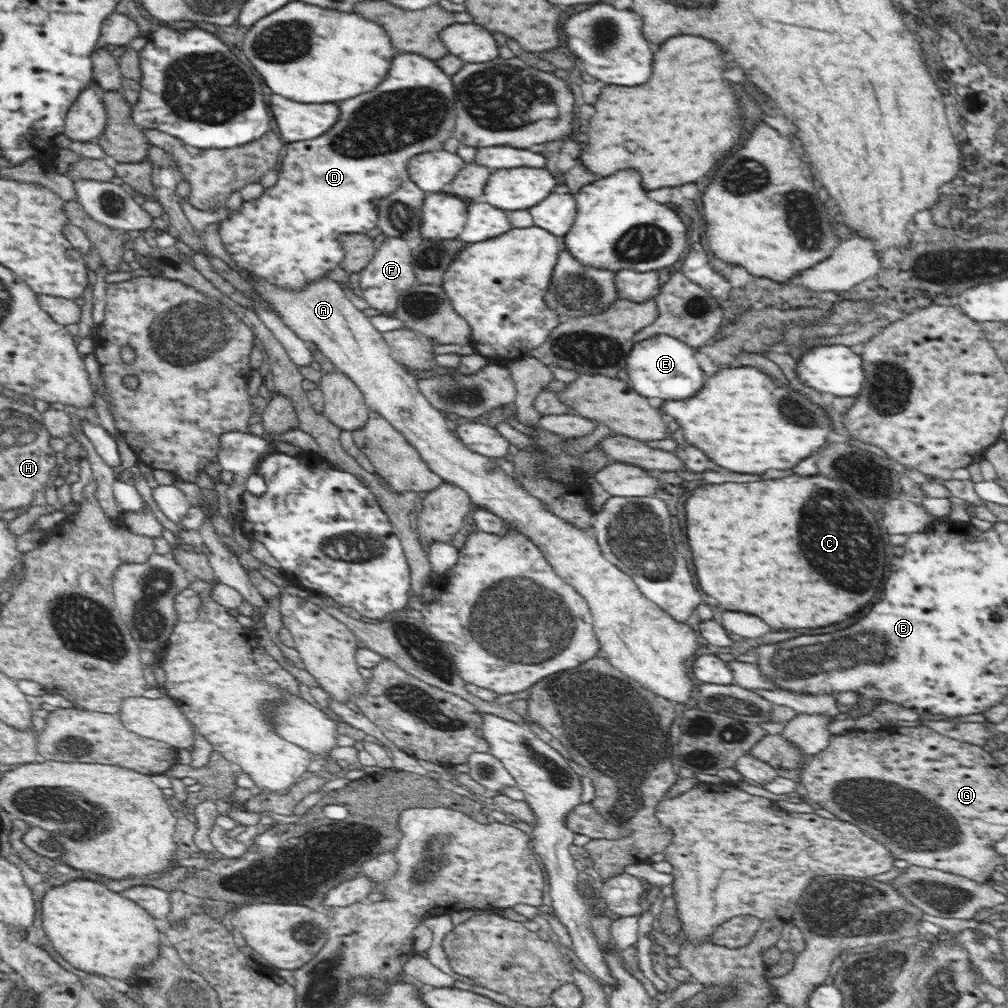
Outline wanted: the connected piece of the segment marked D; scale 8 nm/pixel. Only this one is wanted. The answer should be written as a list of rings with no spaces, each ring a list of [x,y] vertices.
[[[400,54],[400,56],[396,56],[388,72],[390,74],[386,76],[386,80],[374,92],[360,94],[360,96],[356,96],[352,100],[340,102],[338,104],[340,106],[340,120],[335,122],[328,132],[324,132],[324,136],[285,144],[283,159],[278,165],[279,173],[276,184],[270,188],[265,188],[264,194],[260,198],[243,201],[239,210],[232,211],[229,217],[219,224],[221,242],[226,252],[230,254],[231,261],[236,262],[236,266],[240,266],[247,272],[253,272],[256,276],[267,280],[278,288],[293,290],[293,292],[318,282],[324,276],[329,276],[328,274],[334,268],[337,269],[340,266],[340,262],[344,260],[344,249],[340,245],[339,237],[347,234],[364,234],[378,226],[378,202],[391,196],[397,188],[400,188],[401,184],[409,180],[408,171],[406,170],[408,160],[414,156],[427,152],[441,151],[444,148],[444,142],[453,136],[454,126],[456,126],[456,100],[454,100],[454,86],[452,86],[451,75],[442,71],[434,61],[418,54]]]

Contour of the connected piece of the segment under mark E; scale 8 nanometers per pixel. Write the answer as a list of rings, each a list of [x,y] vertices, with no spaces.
[[[656,335],[632,346],[625,369],[630,382],[642,396],[662,400],[684,400],[694,396],[704,386],[704,372],[698,365],[695,349],[676,337]]]

